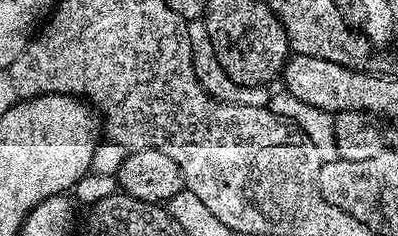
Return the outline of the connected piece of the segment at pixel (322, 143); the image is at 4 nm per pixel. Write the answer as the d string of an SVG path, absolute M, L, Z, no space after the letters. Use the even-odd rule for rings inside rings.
M190 22L188 29L191 49L193 50L195 77L199 81L199 85L203 85L203 89L212 99L218 99L224 103L234 103L235 105L247 105L248 107L268 107L270 111L273 111L279 117L291 120L303 133L307 133L307 137L311 137L311 141L323 152L326 160L338 158L333 115L330 112L319 109L315 105L307 105L303 101L299 101L299 97L288 93L273 95L269 99L270 88L268 86L248 87L231 81L231 77L227 77L227 73L223 73L223 65L219 65L217 52L213 50L204 22Z

